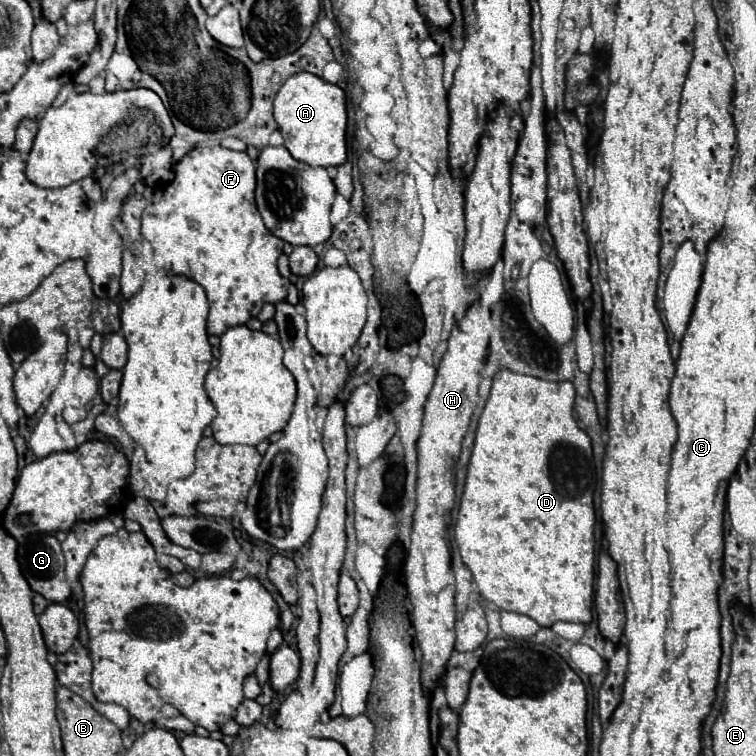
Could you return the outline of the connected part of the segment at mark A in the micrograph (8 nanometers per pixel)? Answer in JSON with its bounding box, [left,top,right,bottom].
[274,71,346,167]

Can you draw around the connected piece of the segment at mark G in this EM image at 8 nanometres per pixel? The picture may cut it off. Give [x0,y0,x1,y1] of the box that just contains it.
[18,533,72,603]

